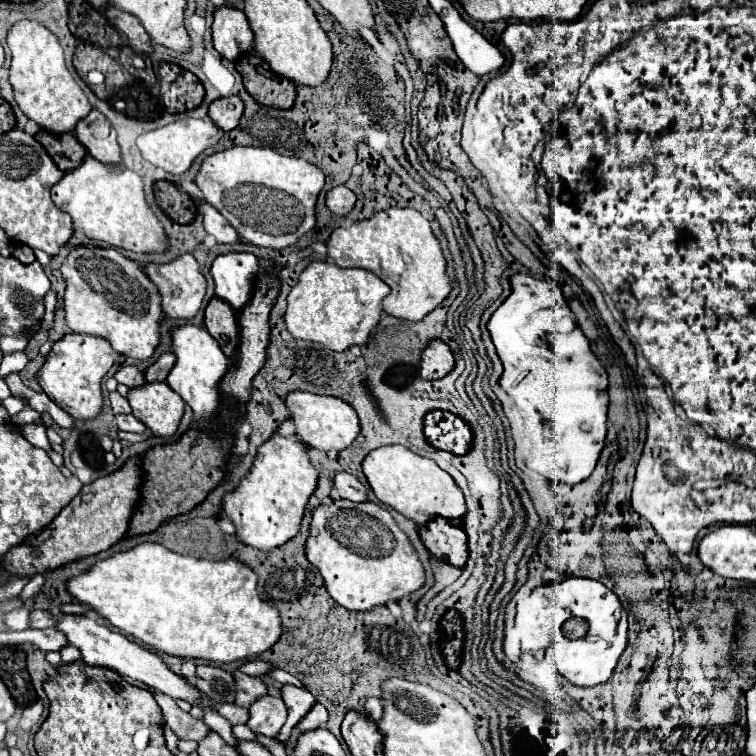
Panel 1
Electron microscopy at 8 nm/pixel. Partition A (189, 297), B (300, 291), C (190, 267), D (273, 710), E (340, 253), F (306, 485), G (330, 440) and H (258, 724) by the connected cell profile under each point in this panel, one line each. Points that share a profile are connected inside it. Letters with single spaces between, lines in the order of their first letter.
A C
B
D H
E
F
G

